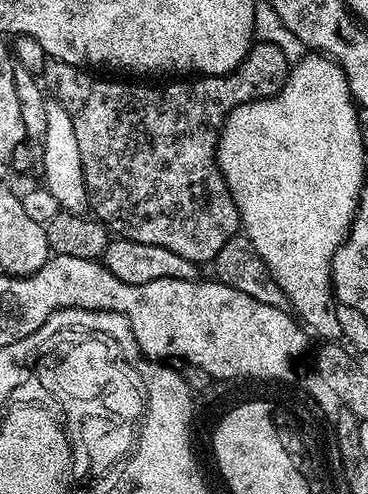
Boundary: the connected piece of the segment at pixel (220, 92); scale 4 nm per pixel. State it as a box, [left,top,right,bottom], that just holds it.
[42,41,290,263]

